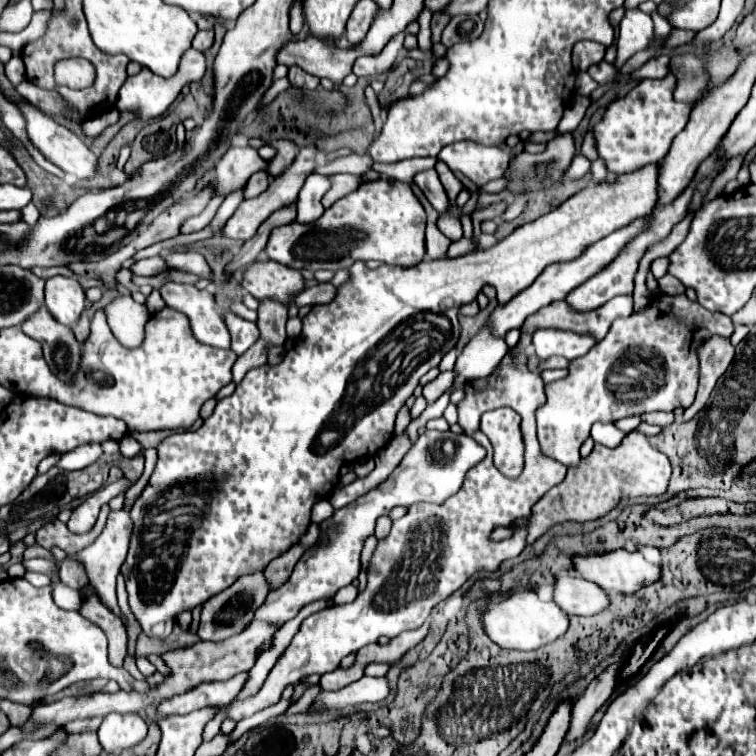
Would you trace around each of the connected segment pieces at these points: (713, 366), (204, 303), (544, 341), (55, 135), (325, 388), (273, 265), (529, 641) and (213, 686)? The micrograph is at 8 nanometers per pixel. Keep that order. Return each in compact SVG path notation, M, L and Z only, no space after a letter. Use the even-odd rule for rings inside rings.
M711 337L699 347L699 365L701 365L699 387L701 389L697 391L697 399L693 401L693 405L685 409L683 421L693 419L707 405L707 399L717 379L729 367L729 363L733 361L733 355L735 355L735 347L729 343L729 339L723 339L723 337Z
M165 283L159 289L167 307L181 311L189 317L193 335L197 341L221 349L229 349L231 337L223 323L223 317L215 311L215 299L207 289L197 289L183 283Z
M537 329L533 333L533 347L537 357L543 361L551 355L561 355L565 359L577 359L595 347L595 337L591 333L573 333L561 329Z
M17 101L15 103L17 109L21 111L21 115L25 117L25 131L29 141L33 143L33 147L45 157L49 159L53 165L61 167L65 173L73 173L77 179L91 179L97 173L97 155L93 155L93 151L65 125L57 123L55 119L47 117L45 113L41 113L35 105L27 103L27 101Z
M651 163L651 165L645 165L643 169L637 169L635 173L615 175L613 181L601 181L601 183L585 187L583 191L569 197L563 205L559 205L551 213L517 227L509 237L505 237L503 241L499 241L497 245L493 245L489 249L477 249L477 251L461 255L461 257L443 257L443 259L429 259L429 261L423 259L419 265L413 265L413 267L385 265L385 267L377 267L377 269L367 269L363 261L357 261L357 265L351 265L349 281L343 283L341 287L337 287L335 301L331 301L327 305L311 307L307 317L303 317L303 331L301 331L299 339L295 341L295 347L285 351L285 357L279 365L263 365L263 367L251 369L243 377L243 381L237 385L233 395L229 395L217 403L213 415L209 419L205 419L203 427L199 427L197 431L173 433L159 443L159 447L157 447L159 459L157 459L155 471L149 479L149 485L143 491L143 495L137 499L133 509L129 511L131 519L135 523L135 529L131 535L129 555L123 563L123 577L125 577L125 585L127 585L127 593L129 593L129 605L137 617L137 621L141 623L143 633L147 633L149 637L167 637L173 631L173 621L181 611L193 609L193 607L205 603L213 595L217 595L223 589L227 589L229 585L233 585L241 575L251 575L251 573L263 571L271 559L279 557L283 551L287 551L293 543L299 541L299 537L307 531L311 507L313 507L315 499L321 501L321 499L329 497L331 489L339 481L341 465L355 461L363 455L375 455L379 449L383 449L387 445L387 439L391 441L397 411L403 407L407 397L413 395L419 379L429 369L437 367L439 361L443 359L443 355L455 347L455 343L459 339L457 313L459 313L461 305L475 301L477 293L485 285L495 287L499 305L505 305L507 301L511 301L511 297L515 297L519 291L529 287L539 277L539 273L543 273L543 269L547 265L553 265L559 261L571 261L583 249L587 249L587 245L593 245L593 241L607 237L607 233L613 233L615 229L623 229L623 225L627 225L627 221L635 221L635 217L647 217L647 213L651 213L651 209L655 207L655 201L659 197L657 187L659 187L659 165Z
M255 261L243 271L241 279L243 289L247 289L255 299L279 299L281 303L289 303L303 289L303 277L295 269L287 269L287 265L279 265L277 261Z
M515 591L501 601L489 601L481 609L481 627L503 649L531 651L561 637L569 627L569 619L553 601L541 601L533 591Z
M239 673L239 675L235 675L235 677L227 679L227 681L203 683L203 685L199 685L199 687L183 693L183 695L177 695L177 697L173 697L173 699L163 701L163 703L157 707L157 717L169 717L171 713L175 713L175 715L187 715L187 713L197 711L197 709L201 709L201 707L223 707L223 705L229 705L229 703L233 701L233 697L241 691L241 687L245 685L245 681L247 681L247 673Z

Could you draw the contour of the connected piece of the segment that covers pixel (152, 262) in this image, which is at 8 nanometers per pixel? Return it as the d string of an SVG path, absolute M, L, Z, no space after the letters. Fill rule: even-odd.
M159 255L149 257L149 259L141 259L141 261L131 265L133 275L157 275L157 273L163 273L165 269L167 269L167 265Z

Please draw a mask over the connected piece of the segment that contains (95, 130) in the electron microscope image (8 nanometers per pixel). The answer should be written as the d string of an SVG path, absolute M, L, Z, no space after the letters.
M109 109L107 113L99 115L99 117L91 117L91 121L83 123L83 135L85 137L97 137L105 127L113 125L119 119L119 111L117 109Z

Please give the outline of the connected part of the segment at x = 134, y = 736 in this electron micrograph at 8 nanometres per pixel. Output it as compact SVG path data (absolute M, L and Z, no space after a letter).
M111 713L99 727L99 741L103 751L117 753L137 745L147 735L147 723L137 713Z

